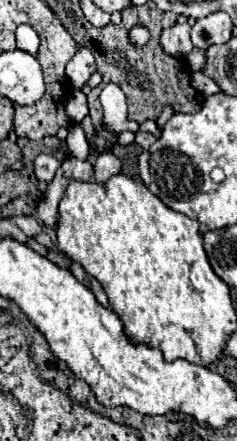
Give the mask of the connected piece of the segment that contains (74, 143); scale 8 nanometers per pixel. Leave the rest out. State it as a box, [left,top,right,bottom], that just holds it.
[66,125,88,161]

